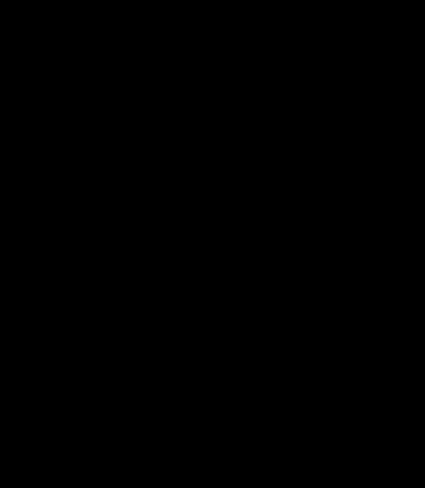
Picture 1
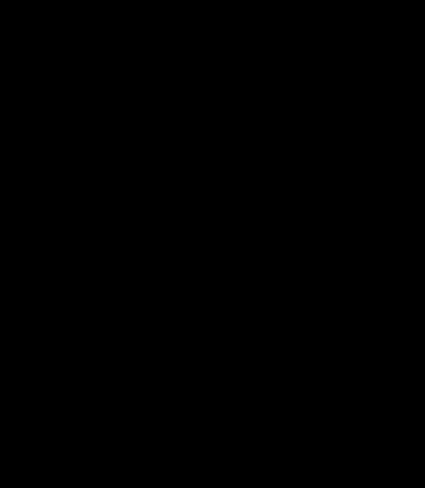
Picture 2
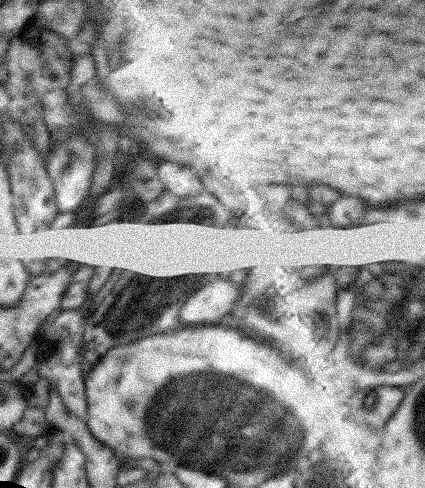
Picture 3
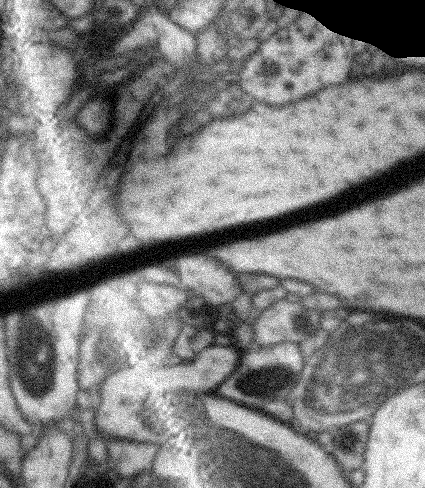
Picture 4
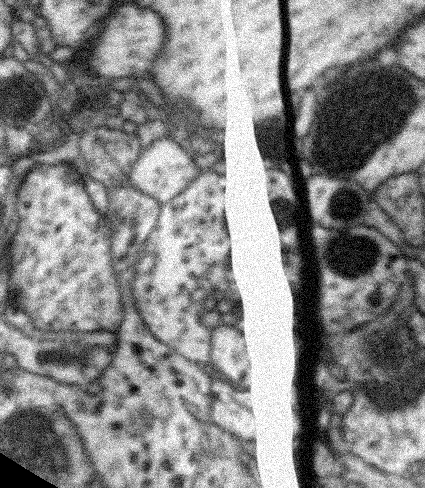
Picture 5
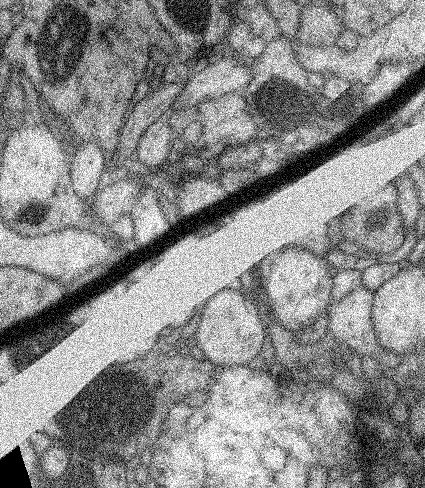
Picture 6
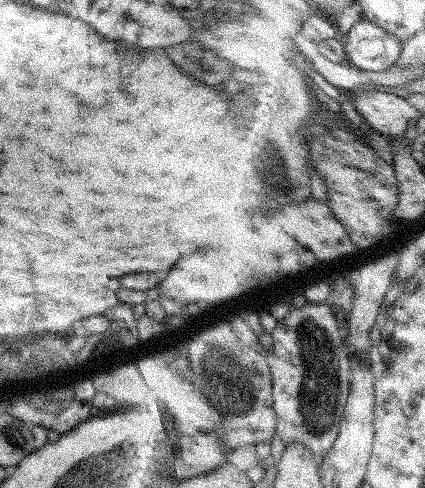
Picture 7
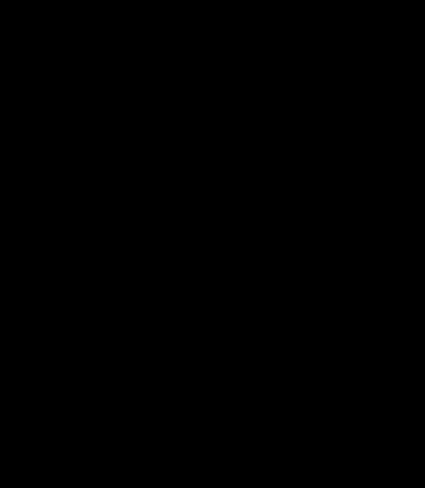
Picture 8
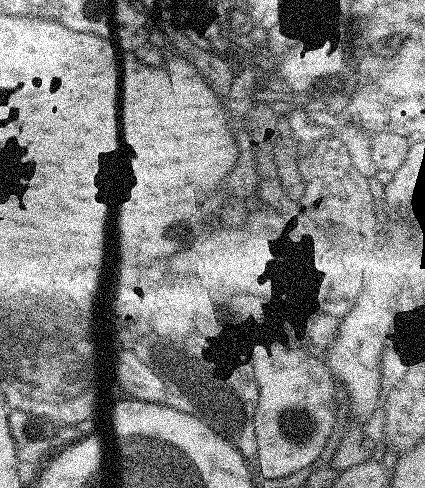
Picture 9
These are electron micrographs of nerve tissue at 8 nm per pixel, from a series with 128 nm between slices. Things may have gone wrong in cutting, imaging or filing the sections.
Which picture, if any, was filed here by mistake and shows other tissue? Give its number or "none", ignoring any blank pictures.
6

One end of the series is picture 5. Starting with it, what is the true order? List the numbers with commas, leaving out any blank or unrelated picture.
5, 7, 4, 9, 3

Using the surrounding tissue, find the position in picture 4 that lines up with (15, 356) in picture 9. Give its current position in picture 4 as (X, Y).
(385, 377)

